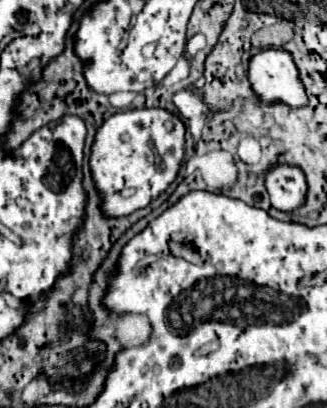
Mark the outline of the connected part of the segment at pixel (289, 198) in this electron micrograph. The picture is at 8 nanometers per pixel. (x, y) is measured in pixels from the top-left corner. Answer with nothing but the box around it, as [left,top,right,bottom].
[265,164,307,212]

